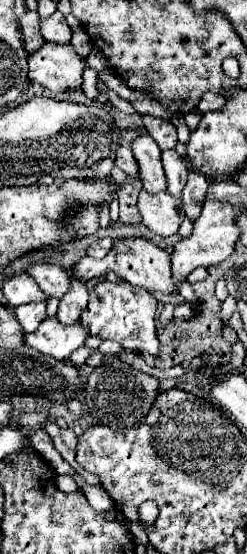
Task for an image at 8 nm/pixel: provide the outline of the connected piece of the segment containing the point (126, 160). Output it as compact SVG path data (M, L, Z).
M120 146L120 150L116 152L116 166L122 168L122 170L124 170L128 176L132 176L132 178L138 178L138 174L140 174L130 146Z

